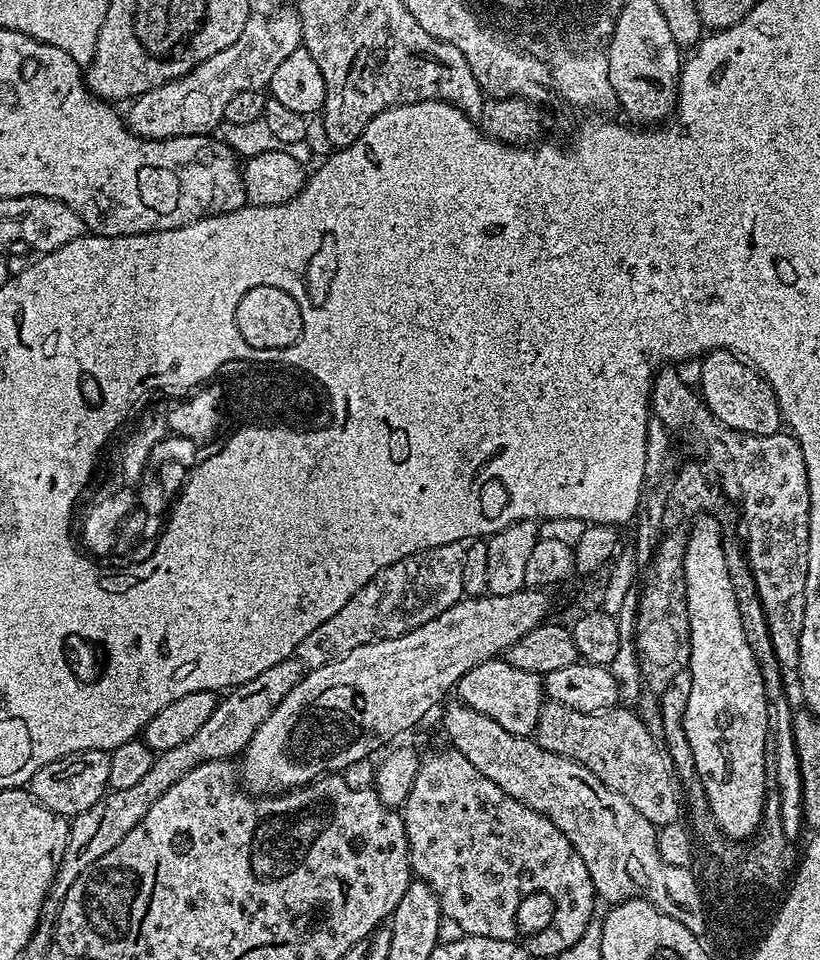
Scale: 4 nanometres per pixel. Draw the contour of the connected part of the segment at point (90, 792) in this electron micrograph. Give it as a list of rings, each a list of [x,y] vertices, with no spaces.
[[[102,750],[88,752],[71,752],[68,756],[58,758],[46,766],[42,766],[28,781],[27,791],[32,793],[46,810],[59,816],[73,817],[90,810],[94,802],[98,802],[109,791],[110,755]]]

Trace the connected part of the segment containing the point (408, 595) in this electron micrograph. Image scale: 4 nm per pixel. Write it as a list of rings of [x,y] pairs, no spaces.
[[[443,544],[416,552],[412,556],[402,558],[386,570],[382,570],[334,618],[326,618],[318,630],[306,634],[296,647],[295,659],[304,663],[305,669],[321,668],[346,655],[358,646],[373,644],[379,640],[398,638],[402,634],[412,632],[420,624],[434,619],[438,614],[454,606],[464,596],[462,590],[462,558],[465,545]]]

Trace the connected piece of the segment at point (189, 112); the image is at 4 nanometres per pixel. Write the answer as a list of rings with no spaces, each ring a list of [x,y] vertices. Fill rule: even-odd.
[[[282,6],[271,14],[249,15],[242,34],[238,34],[238,42],[206,58],[206,62],[202,62],[192,72],[176,80],[168,80],[162,86],[135,97],[127,105],[127,126],[135,136],[140,136],[144,140],[165,140],[171,136],[206,136],[215,133],[215,128],[224,120],[224,111],[230,103],[230,98],[234,98],[234,94],[242,94],[242,90],[267,89],[270,78],[274,78],[274,70],[278,70],[278,65],[285,58],[290,58],[290,54],[294,54],[294,50],[301,47],[301,44],[302,22],[295,7]]]

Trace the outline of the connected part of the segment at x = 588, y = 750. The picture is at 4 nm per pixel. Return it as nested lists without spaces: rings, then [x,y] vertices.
[[[548,702],[540,712],[534,739],[546,750],[586,766],[590,774],[598,777],[610,790],[622,794],[622,798],[626,798],[626,802],[630,802],[630,806],[634,806],[634,810],[638,810],[638,814],[642,814],[642,818],[646,818],[651,824],[663,826],[677,823],[682,816],[682,793],[674,758],[670,758],[667,747],[657,737],[656,741],[651,730],[628,708],[631,707],[615,706],[604,711],[580,713],[564,705]]]

